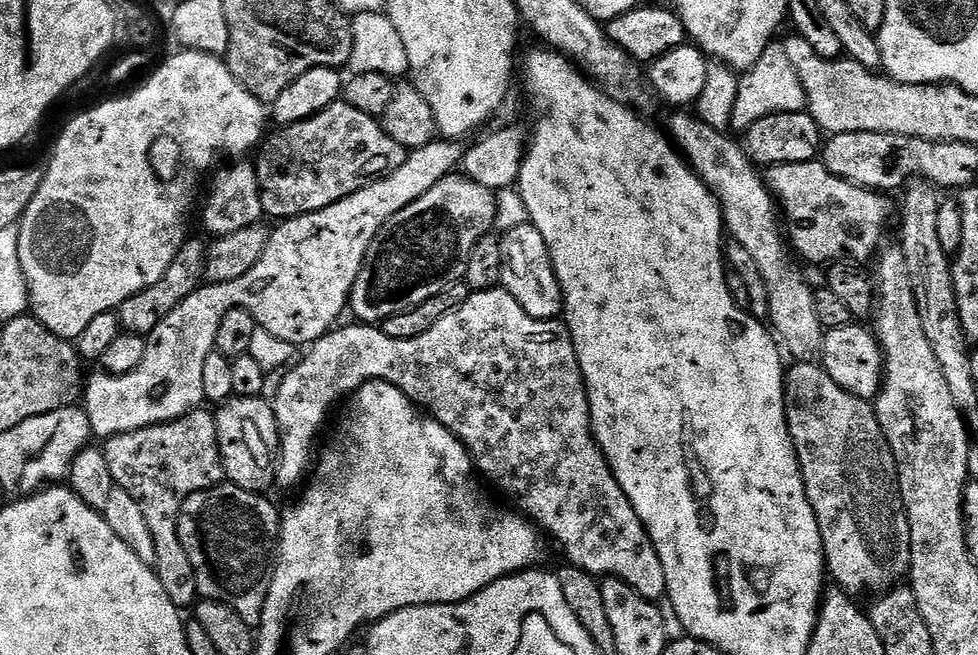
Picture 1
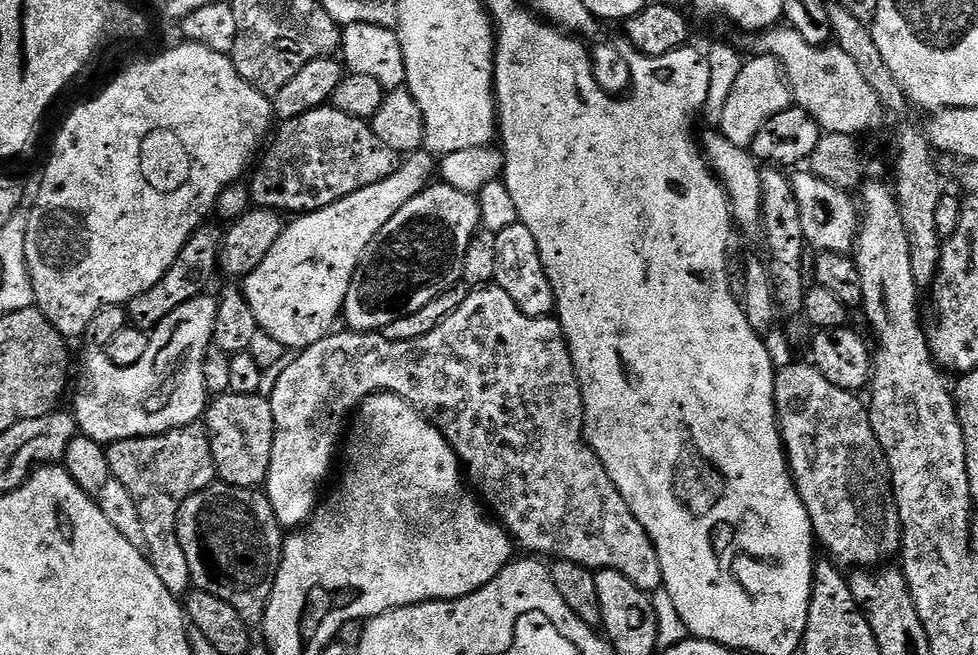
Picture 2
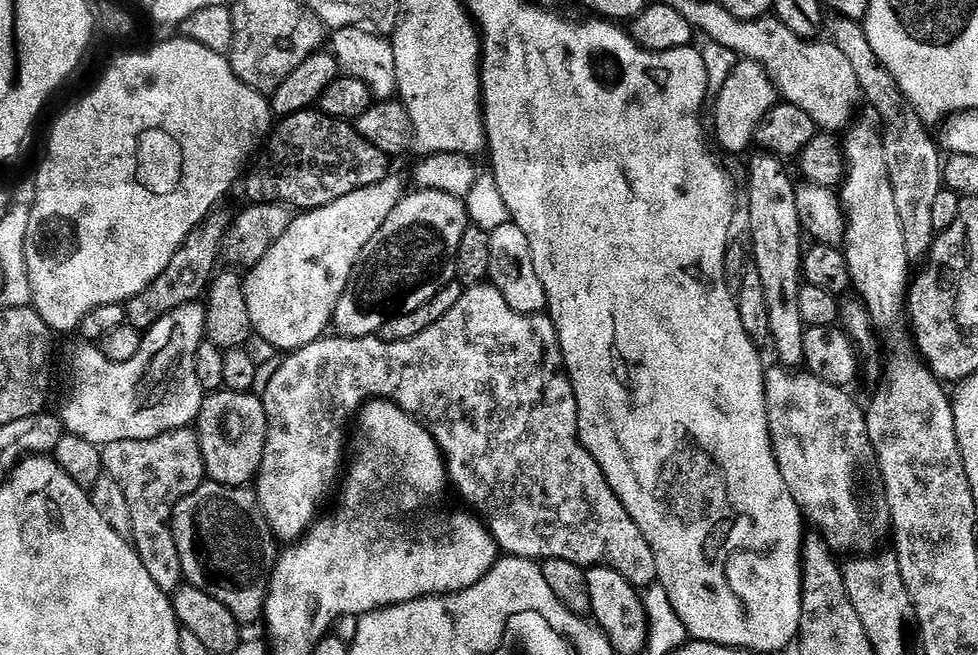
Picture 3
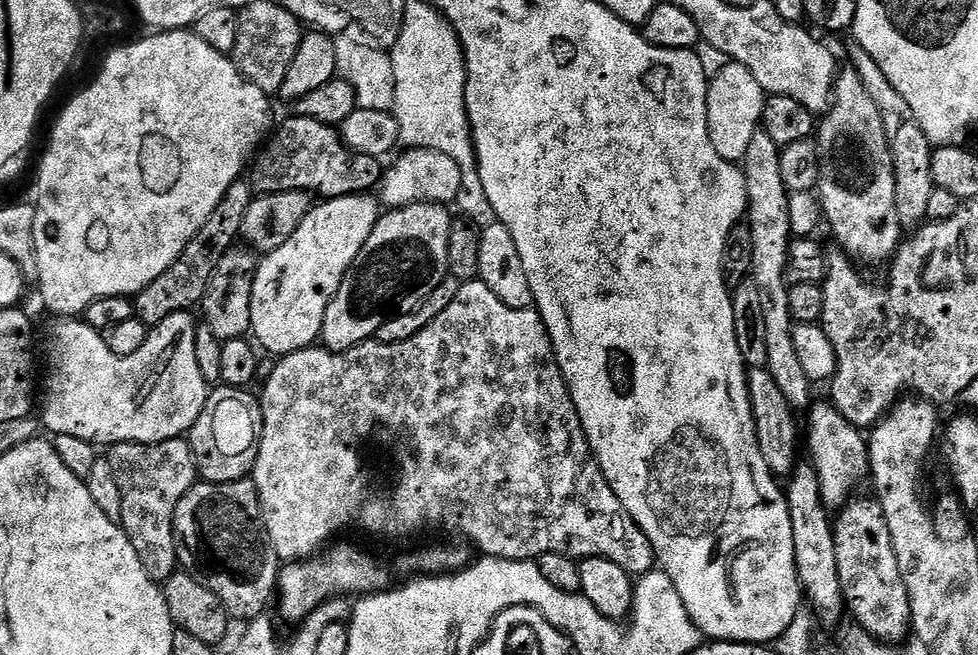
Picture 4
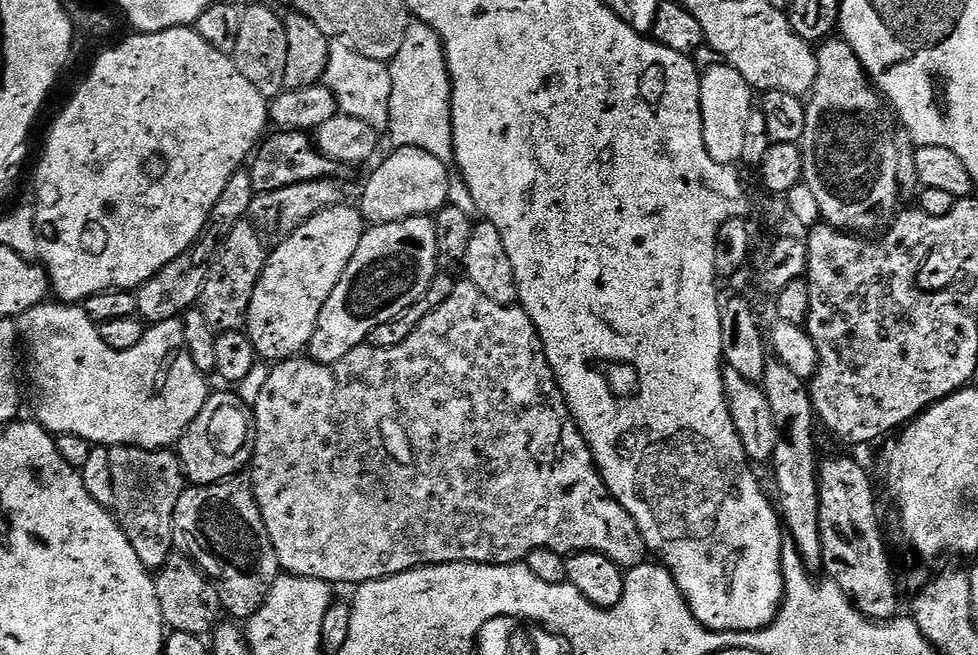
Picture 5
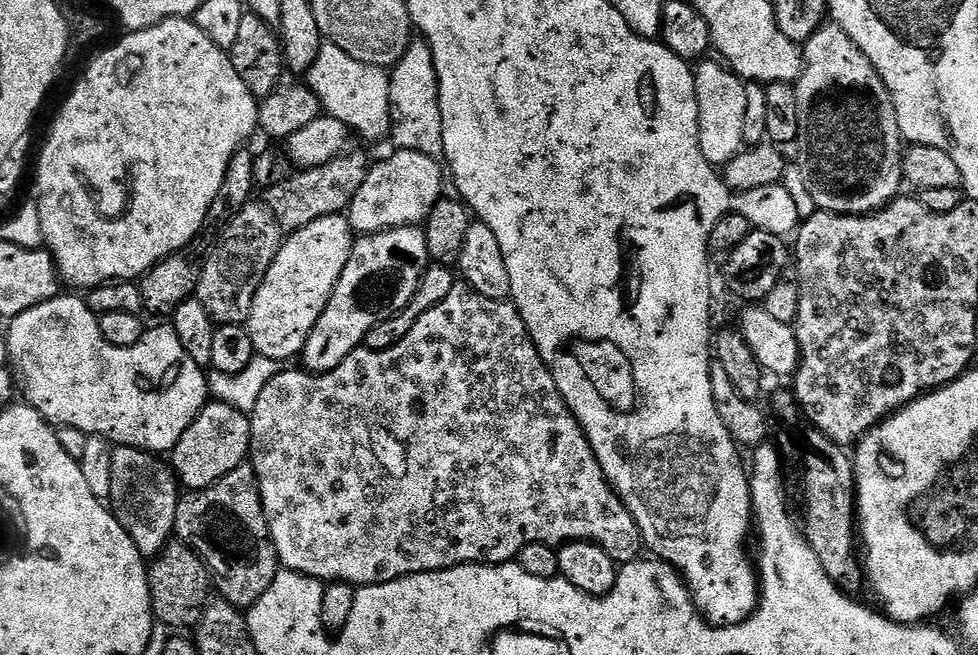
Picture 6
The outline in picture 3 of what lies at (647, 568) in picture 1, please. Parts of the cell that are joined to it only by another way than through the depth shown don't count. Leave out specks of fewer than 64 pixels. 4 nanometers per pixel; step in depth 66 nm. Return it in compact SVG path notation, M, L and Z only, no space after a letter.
M485 282L465 287L462 298L458 298L450 314L446 314L446 318L438 318L438 322L434 322L430 330L422 330L422 334L418 334L418 338L410 338L410 342L386 342L381 340L379 335L332 334L327 338L315 340L310 346L300 348L296 352L287 353L283 359L279 361L280 369L269 378L268 385L265 386L264 392L262 391L268 433L266 434L266 450L262 454L262 466L254 481L254 491L256 497L260 499L260 509L264 511L268 525L272 528L272 535L277 541L295 542L316 523L321 515L320 503L331 494L336 479L338 479L337 484L341 479L340 467L343 464L345 467L346 464L346 437L349 435L354 417L369 401L388 400L406 414L415 416L427 428L428 433L432 435L434 442L443 453L451 487L453 489L456 487L457 494L469 504L467 507L483 521L484 527L496 540L496 547L501 553L521 556L537 562L550 558L566 558L566 562L574 562L581 566L607 565L621 572L637 590L647 590L657 583L654 550L650 550L650 542L646 542L642 530L638 530L634 518L630 518L626 506L622 506L610 482L606 482L598 462L594 462L594 458L584 448L584 443L580 441L578 402L574 398L574 386L570 382L568 371L564 368L564 355L560 349L558 334L556 327L552 324L551 316L547 314L527 316L510 310L510 306L506 306L506 298L502 298L500 291L492 287L491 283Z

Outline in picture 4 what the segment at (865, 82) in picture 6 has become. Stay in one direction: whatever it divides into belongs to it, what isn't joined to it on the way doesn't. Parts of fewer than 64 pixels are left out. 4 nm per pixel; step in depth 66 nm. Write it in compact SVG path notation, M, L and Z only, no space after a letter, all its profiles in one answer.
M845 68L836 77L832 103L818 124L818 147L823 157L818 201L823 219L840 243L837 245L861 265L880 264L891 261L902 243L898 206L894 206L894 158L874 98L862 86L855 68Z

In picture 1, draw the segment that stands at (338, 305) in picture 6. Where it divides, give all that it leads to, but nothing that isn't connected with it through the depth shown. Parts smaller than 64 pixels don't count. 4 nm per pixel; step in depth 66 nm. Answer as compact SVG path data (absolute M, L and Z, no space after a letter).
M453 174L442 178L422 198L410 202L394 218L390 218L378 230L378 234L370 242L364 255L362 266L358 270L358 278L352 287L350 312L362 324L383 325L386 318L394 314L402 314L446 290L452 284L461 283L464 279L466 262L470 250L483 236L489 235L496 219L496 196L489 189L468 179L463 174Z

